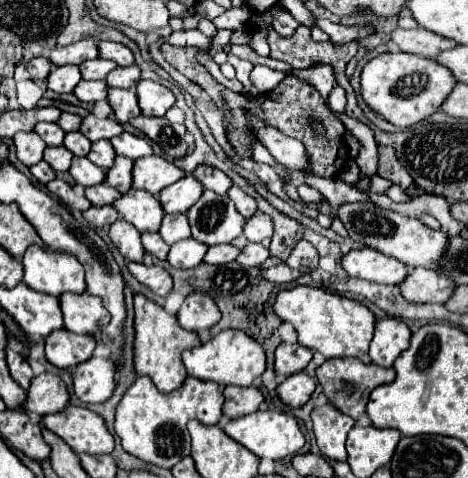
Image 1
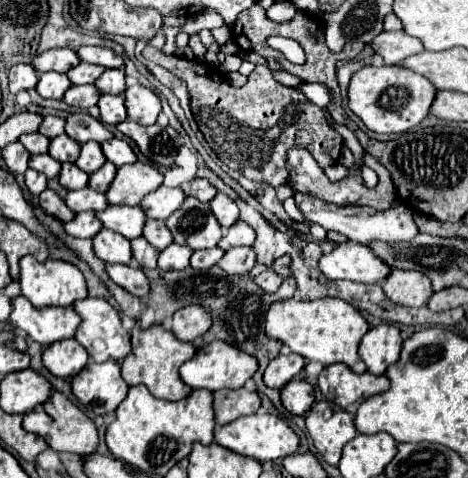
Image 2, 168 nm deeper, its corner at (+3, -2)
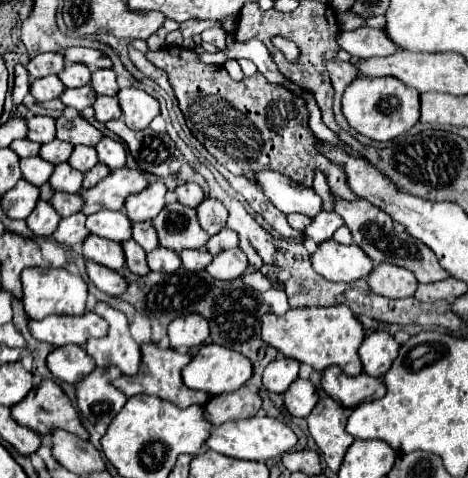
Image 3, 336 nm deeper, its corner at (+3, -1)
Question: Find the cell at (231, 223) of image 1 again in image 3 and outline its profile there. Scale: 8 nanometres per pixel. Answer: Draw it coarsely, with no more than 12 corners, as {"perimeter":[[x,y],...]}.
{"perimeter":[[168,203],[152,219],[158,243],[176,253],[210,239],[196,209]]}

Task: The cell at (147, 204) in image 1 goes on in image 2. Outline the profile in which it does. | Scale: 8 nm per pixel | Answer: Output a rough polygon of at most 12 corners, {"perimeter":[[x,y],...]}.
{"perimeter":[[108,206],[96,212],[104,228],[128,240],[142,236],[140,206]]}

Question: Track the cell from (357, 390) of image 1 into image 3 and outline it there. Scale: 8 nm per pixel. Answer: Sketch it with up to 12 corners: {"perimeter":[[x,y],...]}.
{"perimeter":[[322,371],[322,389],[344,407],[380,399],[382,379]]}

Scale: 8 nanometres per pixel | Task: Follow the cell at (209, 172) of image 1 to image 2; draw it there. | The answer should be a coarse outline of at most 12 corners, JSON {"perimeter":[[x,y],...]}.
{"perimeter":[[206,178],[184,182],[182,190],[202,202],[216,196],[216,188]]}

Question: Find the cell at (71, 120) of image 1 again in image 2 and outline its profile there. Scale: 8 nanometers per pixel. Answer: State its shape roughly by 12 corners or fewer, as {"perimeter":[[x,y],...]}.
{"perimeter":[[46,116],[40,132],[56,138],[64,132],[64,118]]}

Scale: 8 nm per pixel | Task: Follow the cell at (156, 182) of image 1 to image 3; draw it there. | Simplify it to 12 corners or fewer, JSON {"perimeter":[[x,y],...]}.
{"perimeter":[[114,169],[80,193],[82,213],[122,211],[126,197],[146,189],[142,171]]}

